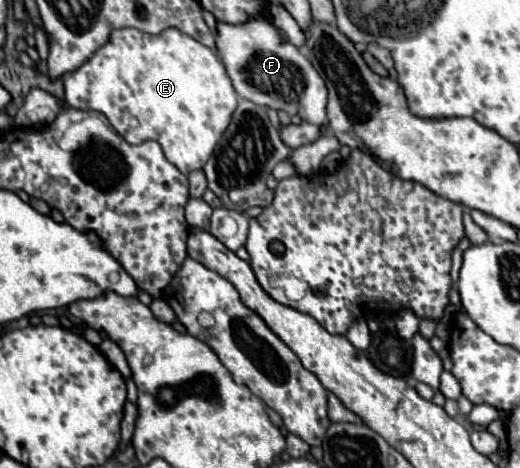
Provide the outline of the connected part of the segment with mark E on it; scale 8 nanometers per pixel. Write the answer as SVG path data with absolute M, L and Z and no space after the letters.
M116 29L110 41L100 47L90 61L62 79L66 87L66 103L70 107L104 113L110 125L132 145L148 139L158 141L166 159L184 175L206 165L232 119L238 99L220 57L178 29L166 29L156 37L146 35L140 29Z

